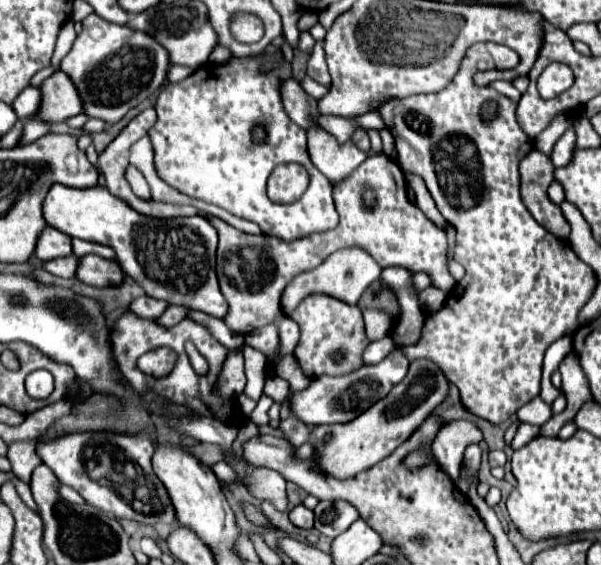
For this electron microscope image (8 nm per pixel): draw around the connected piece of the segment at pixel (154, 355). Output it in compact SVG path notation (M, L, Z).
M154 349L150 353L144 353L136 363L138 363L138 369L146 375L166 377L174 367L174 361L176 357L174 353L170 353L170 349Z

